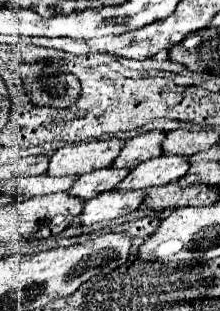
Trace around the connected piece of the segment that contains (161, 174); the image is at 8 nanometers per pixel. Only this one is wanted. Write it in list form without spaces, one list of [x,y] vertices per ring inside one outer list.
[[[157,156],[151,158],[137,168],[117,186],[117,192],[133,192],[133,190],[147,190],[151,186],[163,186],[173,180],[179,180],[189,170],[187,156]]]

